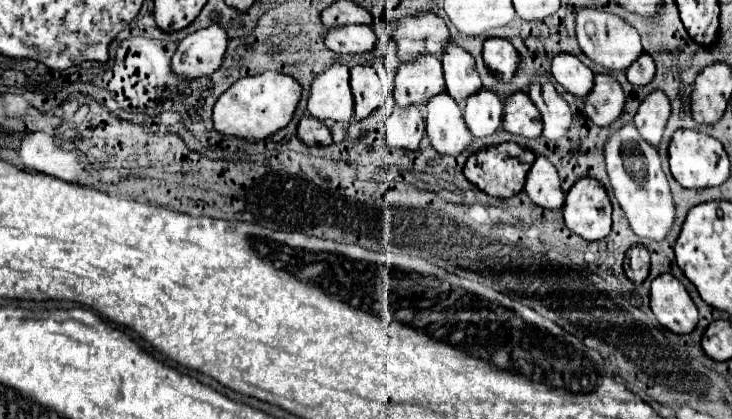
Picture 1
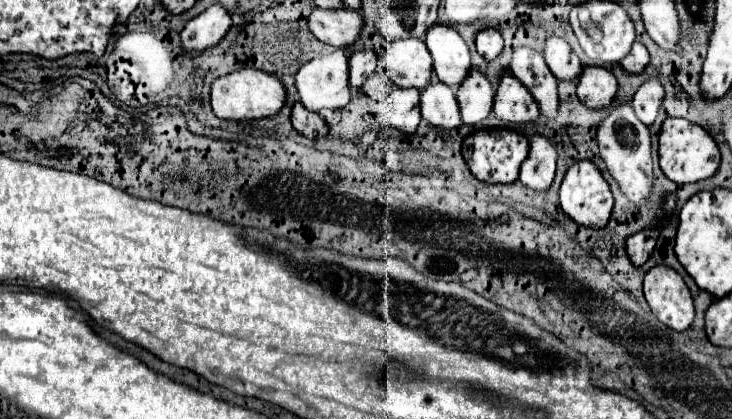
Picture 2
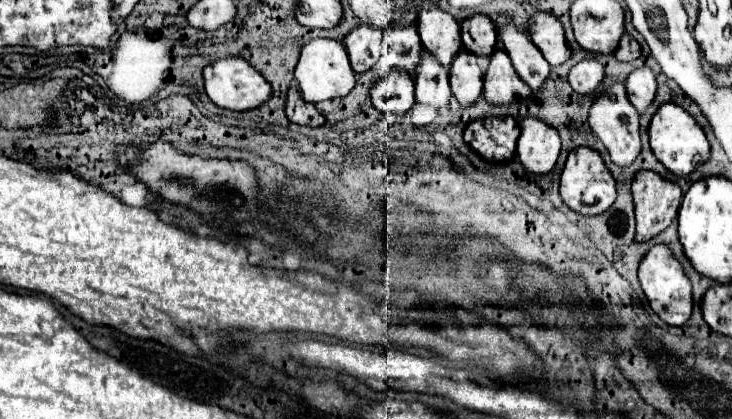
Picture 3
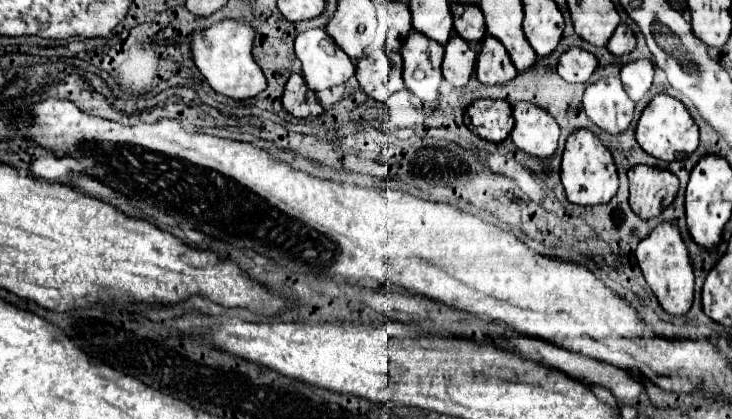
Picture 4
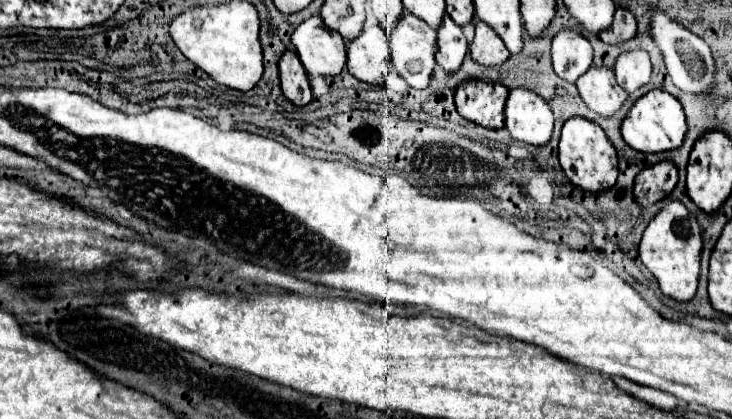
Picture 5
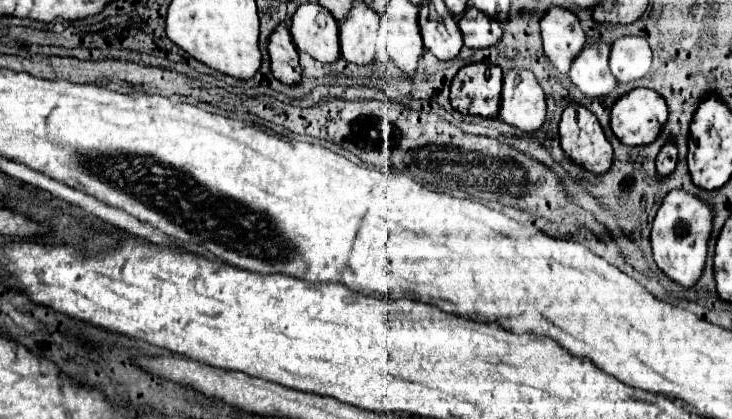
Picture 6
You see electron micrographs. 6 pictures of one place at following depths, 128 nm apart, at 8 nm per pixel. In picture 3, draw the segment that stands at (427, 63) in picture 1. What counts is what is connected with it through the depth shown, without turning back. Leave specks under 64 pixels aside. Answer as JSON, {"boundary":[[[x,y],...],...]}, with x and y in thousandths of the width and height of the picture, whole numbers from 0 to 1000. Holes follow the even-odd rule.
{"boundary":[[[527,67],[522,86],[522,134],[519,148],[527,162],[555,167],[566,181],[566,162],[571,153],[577,105],[568,67]]]}

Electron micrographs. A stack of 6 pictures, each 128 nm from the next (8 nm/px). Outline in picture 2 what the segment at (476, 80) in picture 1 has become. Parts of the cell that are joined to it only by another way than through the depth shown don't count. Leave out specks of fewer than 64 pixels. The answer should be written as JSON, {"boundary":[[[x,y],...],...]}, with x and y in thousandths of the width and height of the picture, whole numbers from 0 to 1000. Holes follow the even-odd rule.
{"boundary":[[[596,53],[582,81],[582,110],[590,129],[590,162],[601,196],[612,205],[631,200],[642,167],[642,134],[637,134],[637,100],[612,57]]]}

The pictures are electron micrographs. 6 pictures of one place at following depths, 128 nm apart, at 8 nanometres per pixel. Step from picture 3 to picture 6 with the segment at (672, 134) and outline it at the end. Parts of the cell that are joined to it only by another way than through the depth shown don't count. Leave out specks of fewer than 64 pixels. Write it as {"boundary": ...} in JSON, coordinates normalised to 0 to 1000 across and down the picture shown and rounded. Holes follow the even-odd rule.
{"boundary":[[[866,210],[847,229],[833,267],[833,305],[858,348],[888,344],[913,282],[907,234],[885,210]]]}

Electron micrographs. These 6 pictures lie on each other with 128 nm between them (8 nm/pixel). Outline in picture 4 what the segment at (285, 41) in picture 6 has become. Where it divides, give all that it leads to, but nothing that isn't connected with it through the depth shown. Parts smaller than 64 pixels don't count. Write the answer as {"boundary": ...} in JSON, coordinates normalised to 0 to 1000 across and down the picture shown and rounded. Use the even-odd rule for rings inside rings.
{"boundary":[[[399,177],[393,186],[393,200],[388,210],[385,229],[388,258],[404,277],[404,282],[418,282],[418,277],[434,277],[440,272],[440,253],[432,239],[432,220],[421,215],[415,200],[415,186],[410,177]]]}

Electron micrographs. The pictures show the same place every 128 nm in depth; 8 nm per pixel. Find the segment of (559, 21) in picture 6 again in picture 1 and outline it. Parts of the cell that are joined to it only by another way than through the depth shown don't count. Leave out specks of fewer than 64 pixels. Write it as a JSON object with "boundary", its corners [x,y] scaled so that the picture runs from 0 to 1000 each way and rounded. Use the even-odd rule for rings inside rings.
{"boundary":[[[814,177],[809,220],[798,234],[801,272],[814,301],[833,301],[852,258],[847,196],[833,177]]]}

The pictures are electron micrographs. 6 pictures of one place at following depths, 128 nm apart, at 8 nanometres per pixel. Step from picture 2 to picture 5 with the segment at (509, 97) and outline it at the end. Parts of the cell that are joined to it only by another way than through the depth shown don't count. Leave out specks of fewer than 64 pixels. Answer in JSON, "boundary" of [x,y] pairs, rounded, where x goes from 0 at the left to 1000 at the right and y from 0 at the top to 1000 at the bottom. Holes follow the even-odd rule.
{"boundary":[[[648,48],[648,95],[642,105],[642,134],[653,153],[661,158],[680,158],[694,143],[697,124],[689,115],[689,100],[672,67],[667,67],[658,48]]]}

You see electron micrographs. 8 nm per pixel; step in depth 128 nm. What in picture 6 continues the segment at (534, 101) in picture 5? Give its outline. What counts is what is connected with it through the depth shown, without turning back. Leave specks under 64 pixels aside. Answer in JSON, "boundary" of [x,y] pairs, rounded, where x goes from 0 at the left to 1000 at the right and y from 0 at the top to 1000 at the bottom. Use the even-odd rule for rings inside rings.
{"boundary":[[[699,167],[689,177],[683,224],[683,282],[716,315],[740,301],[746,282],[743,220],[721,167]]]}

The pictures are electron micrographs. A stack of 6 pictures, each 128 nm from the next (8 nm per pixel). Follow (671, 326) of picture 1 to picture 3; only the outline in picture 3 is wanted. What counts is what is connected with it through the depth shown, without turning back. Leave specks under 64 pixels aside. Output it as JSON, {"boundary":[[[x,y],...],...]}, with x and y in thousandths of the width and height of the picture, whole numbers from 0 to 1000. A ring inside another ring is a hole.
{"boundary":[[[896,582],[891,587],[883,611],[874,625],[874,644],[872,644],[872,663],[874,663],[874,683],[888,721],[888,735],[915,778],[932,778],[940,768],[943,749],[945,749],[945,678],[940,668],[940,659],[934,654],[932,630],[921,616],[918,597],[907,582]]]}

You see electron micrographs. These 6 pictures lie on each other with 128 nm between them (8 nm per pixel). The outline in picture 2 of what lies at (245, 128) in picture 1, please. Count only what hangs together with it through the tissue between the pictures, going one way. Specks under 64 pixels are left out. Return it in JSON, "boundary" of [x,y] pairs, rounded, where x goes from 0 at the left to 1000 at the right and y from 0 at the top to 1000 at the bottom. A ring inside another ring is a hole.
{"boundary":[[[331,162],[306,177],[290,196],[290,215],[287,215],[292,272],[309,286],[350,286],[350,282],[372,277],[388,253],[388,234],[391,234],[391,215],[383,200],[383,191],[372,177],[352,172],[350,162]]]}

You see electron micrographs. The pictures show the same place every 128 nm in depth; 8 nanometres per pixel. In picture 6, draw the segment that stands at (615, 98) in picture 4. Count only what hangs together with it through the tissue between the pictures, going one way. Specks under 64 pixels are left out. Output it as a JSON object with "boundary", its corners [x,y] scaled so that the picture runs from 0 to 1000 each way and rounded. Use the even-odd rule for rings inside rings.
{"boundary":[[[803,91],[803,105],[792,119],[792,134],[781,143],[779,191],[801,224],[801,229],[828,229],[839,215],[842,186],[831,162],[833,105],[828,95]]]}

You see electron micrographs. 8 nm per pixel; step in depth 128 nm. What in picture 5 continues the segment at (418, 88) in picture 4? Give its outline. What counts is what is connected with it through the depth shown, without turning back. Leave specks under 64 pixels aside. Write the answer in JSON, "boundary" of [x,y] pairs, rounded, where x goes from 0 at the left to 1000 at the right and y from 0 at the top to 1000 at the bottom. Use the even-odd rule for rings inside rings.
{"boundary":[[[552,24],[546,48],[541,53],[541,67],[530,81],[530,110],[533,110],[533,138],[541,162],[541,172],[563,205],[563,210],[582,210],[593,167],[593,129],[596,129],[596,72],[585,67],[579,48],[571,38],[563,38],[563,29]]]}

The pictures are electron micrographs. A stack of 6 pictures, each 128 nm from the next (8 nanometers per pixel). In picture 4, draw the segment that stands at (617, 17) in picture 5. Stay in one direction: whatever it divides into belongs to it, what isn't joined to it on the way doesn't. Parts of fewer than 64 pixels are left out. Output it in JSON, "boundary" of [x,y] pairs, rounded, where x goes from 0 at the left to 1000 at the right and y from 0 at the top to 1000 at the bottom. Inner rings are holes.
{"boundary":[[[839,76],[828,105],[828,115],[839,129],[839,134],[852,134],[858,124],[863,124],[869,110],[869,91],[866,76]]]}

